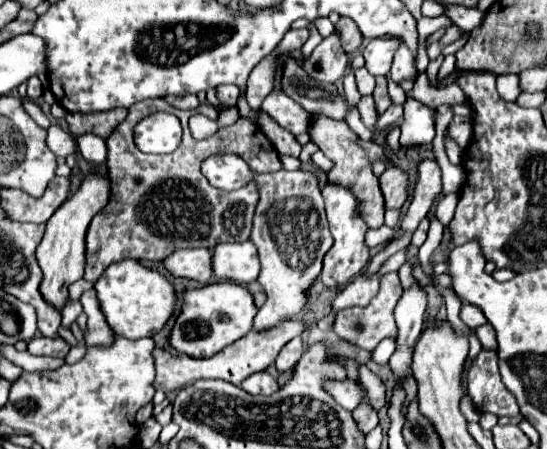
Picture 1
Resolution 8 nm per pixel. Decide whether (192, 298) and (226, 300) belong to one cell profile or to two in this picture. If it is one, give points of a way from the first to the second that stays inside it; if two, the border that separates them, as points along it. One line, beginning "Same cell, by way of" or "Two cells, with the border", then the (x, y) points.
Same cell, by way of (205, 303)

